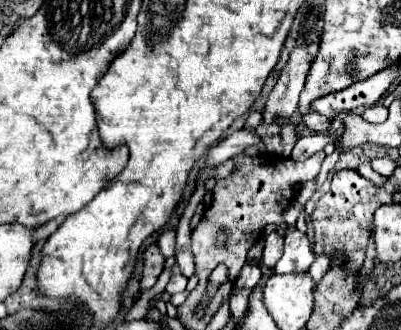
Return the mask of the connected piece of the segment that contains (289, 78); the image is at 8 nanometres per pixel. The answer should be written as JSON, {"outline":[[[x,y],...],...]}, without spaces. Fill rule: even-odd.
{"outline":[[[300,45],[290,53],[288,63],[278,77],[278,83],[274,85],[264,105],[264,111],[262,111],[264,123],[274,123],[274,121],[282,123],[292,117],[310,69],[310,61],[312,61],[312,55],[308,53],[306,45]]]}

